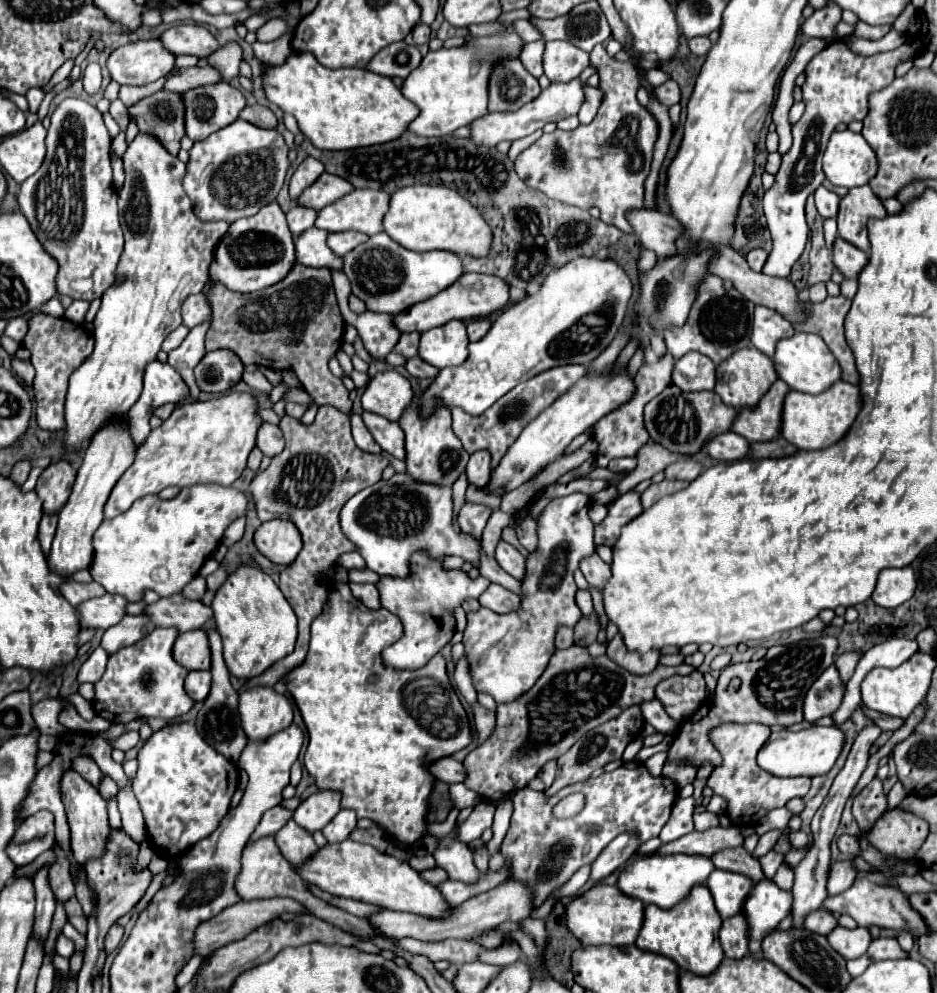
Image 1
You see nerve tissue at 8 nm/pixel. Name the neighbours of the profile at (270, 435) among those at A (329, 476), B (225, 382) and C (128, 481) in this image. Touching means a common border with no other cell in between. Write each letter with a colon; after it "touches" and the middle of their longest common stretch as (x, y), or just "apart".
A: touches (284, 441)
B: apart
C: touches (257, 433)

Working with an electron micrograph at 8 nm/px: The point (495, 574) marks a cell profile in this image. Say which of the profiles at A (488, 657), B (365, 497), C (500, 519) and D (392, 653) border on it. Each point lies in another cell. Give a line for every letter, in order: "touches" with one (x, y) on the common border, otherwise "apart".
A: touches (521, 590)
B: touches (480, 560)
C: touches (487, 555)
D: touches (486, 578)

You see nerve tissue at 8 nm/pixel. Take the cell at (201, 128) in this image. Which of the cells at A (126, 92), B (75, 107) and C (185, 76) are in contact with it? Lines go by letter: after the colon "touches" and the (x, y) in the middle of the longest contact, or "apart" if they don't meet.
A: apart
B: apart
C: touches (201, 86)

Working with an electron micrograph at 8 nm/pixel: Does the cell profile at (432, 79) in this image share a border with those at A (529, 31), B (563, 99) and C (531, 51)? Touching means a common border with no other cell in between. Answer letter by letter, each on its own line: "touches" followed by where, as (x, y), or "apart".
A: touches (518, 33)
B: touches (479, 118)
C: touches (521, 50)

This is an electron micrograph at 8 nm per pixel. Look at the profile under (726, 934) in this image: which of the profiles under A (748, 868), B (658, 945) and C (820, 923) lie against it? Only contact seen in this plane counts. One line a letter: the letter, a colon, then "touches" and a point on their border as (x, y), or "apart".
A: apart
B: touches (719, 941)
C: apart

